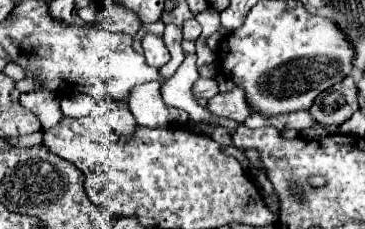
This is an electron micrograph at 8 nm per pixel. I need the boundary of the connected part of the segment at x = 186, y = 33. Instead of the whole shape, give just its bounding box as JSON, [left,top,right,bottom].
[183,18,201,40]

